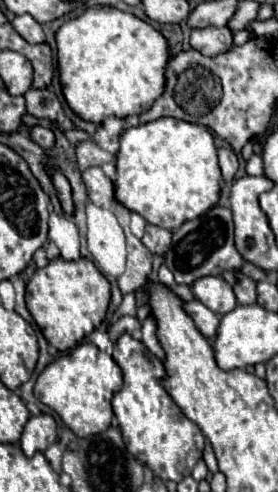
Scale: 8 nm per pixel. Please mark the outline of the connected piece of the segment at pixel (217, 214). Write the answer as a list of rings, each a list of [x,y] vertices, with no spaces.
[[[214,206],[196,220],[184,222],[174,234],[170,250],[166,252],[166,266],[178,284],[192,284],[202,276],[218,276],[224,270],[234,270],[244,264],[242,254],[234,246],[232,212],[226,206]]]

